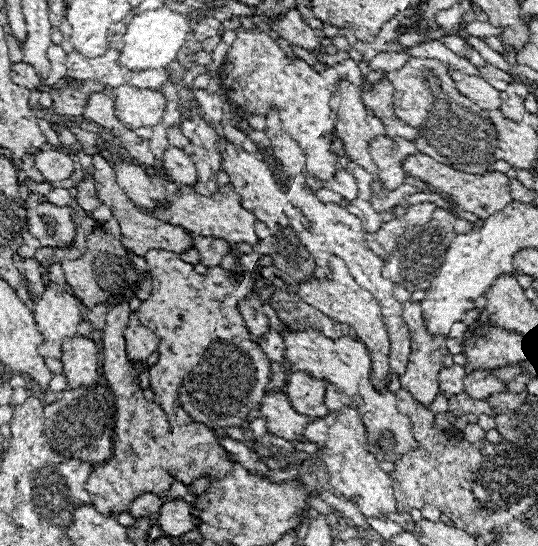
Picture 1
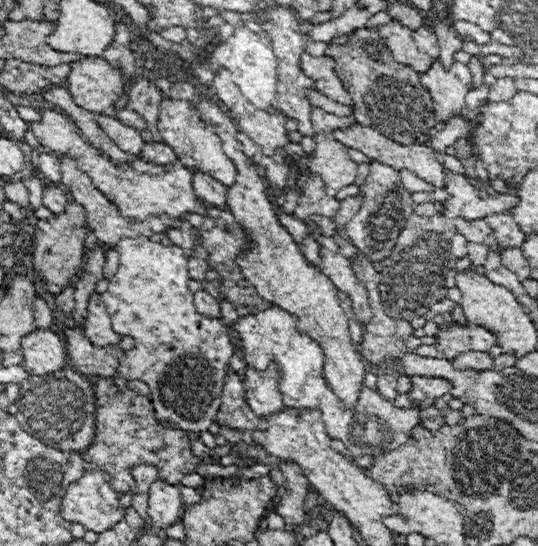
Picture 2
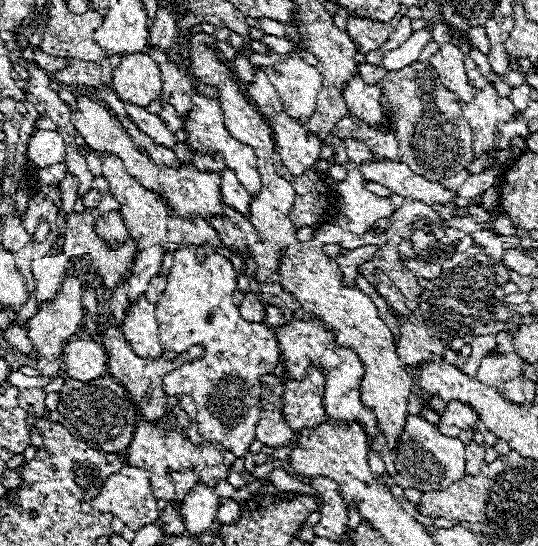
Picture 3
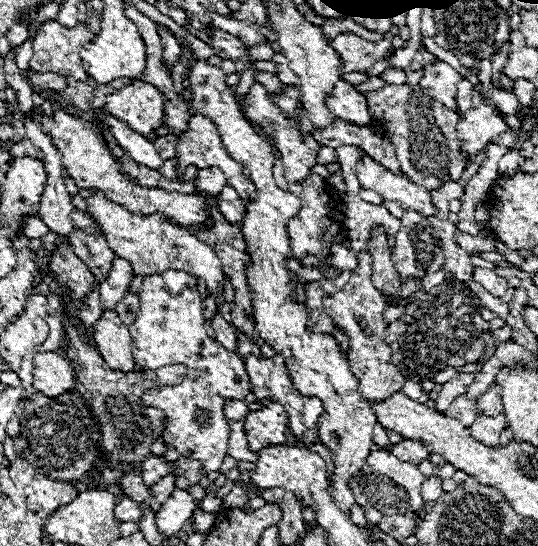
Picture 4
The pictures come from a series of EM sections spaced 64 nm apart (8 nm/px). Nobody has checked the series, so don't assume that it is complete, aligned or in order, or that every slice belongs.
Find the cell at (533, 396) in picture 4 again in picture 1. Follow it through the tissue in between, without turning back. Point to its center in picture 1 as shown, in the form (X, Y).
(505, 301)

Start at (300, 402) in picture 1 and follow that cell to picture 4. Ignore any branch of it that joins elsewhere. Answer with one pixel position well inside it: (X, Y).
(266, 426)

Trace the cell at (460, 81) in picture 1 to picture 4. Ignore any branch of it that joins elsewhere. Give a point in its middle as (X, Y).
(442, 81)

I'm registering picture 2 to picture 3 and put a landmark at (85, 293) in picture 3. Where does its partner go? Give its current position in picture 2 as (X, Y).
(36, 288)

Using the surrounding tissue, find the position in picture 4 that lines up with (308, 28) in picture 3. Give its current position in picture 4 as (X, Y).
(297, 48)

